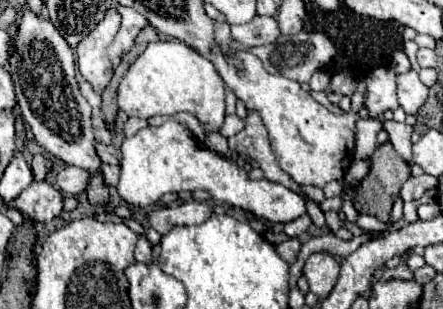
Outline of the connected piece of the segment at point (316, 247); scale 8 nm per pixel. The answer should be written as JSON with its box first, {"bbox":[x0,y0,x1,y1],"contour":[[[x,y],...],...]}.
{"bbox":[290,232,366,288],"contour":[[[326,232],[326,234],[322,234],[322,236],[310,238],[308,242],[302,244],[296,262],[290,266],[290,288],[294,288],[294,286],[296,286],[296,278],[302,276],[302,266],[304,266],[304,262],[308,260],[310,254],[314,254],[314,252],[328,252],[328,254],[346,258],[346,256],[350,256],[362,242],[366,242],[364,236],[354,236],[352,240],[346,242],[346,240],[336,238],[332,232]]]}

